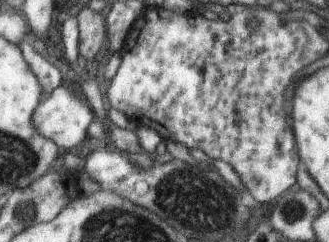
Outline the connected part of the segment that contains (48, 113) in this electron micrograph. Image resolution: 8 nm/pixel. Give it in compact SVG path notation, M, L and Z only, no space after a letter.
M60 85L36 107L36 111L32 113L32 125L36 127L36 131L40 135L54 141L58 145L58 149L74 151L88 137L88 127L94 117L94 111L86 98L82 99Z

